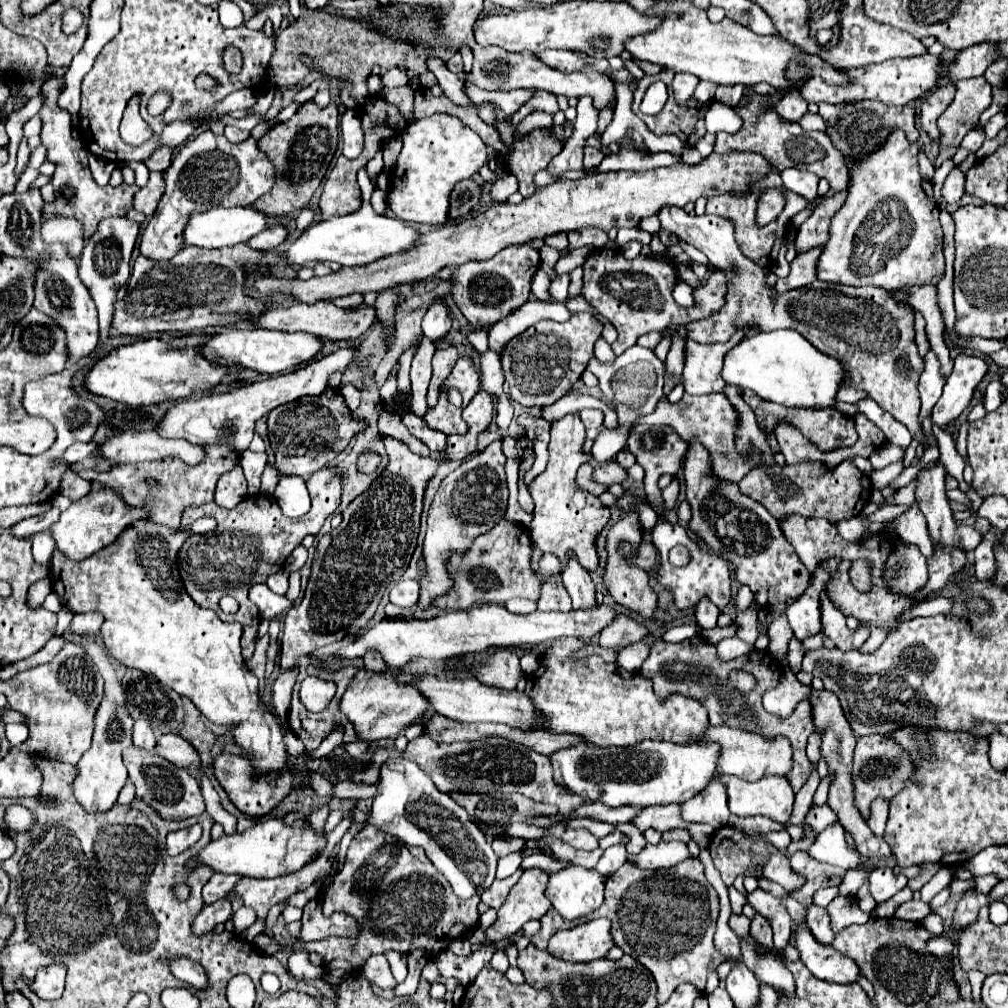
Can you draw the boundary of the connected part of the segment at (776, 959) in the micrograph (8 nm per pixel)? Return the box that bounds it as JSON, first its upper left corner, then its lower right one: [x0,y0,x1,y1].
[741,937,793,995]

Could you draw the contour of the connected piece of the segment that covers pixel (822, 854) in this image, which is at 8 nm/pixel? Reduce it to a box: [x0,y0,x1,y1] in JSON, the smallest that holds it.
[807,823,869,871]

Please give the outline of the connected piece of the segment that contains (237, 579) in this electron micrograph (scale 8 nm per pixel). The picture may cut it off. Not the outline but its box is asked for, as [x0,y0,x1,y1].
[177,469,343,659]

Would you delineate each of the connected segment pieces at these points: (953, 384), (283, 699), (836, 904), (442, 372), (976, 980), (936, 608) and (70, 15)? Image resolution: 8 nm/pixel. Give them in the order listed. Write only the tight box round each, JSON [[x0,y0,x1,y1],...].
[[931,355,987,429],[273,665,299,721],[827,895,869,933],[427,345,479,405],[967,970,986,1001],[901,597,951,621],[62,9,83,34]]

